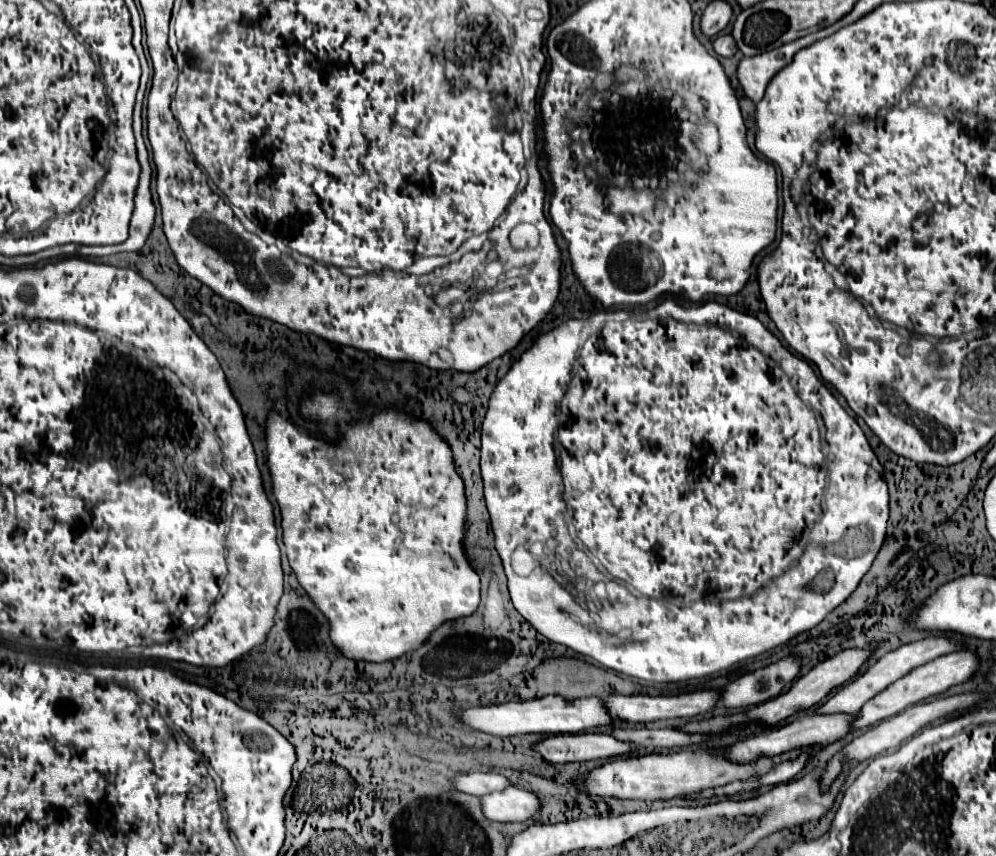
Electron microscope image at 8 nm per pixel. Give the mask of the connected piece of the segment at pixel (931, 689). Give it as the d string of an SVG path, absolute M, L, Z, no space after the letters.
M955 651L955 653L947 653L943 657L937 657L917 669L913 669L911 673L907 673L905 677L897 679L895 683L891 683L891 687L885 687L885 691L877 693L871 701L867 701L859 713L855 715L855 719L851 721L851 731L857 731L857 729L865 729L869 725L875 725L879 721L885 721L887 717L893 717L895 713L901 713L903 709L931 697L931 695L937 695L937 693L943 693L947 691L949 687L953 685L959 685L963 681L967 681L979 667L979 659L969 653L969 651Z

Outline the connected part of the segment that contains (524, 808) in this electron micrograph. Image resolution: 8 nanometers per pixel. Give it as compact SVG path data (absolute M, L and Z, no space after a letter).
M513 785L481 797L481 811L491 821L527 821L539 811L539 807L541 801L533 793Z

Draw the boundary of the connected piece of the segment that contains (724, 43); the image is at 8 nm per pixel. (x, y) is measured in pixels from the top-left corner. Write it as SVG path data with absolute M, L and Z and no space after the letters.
M719 35L713 41L713 51L719 57L733 57L737 53L737 47L735 47L735 41L731 39L731 35Z

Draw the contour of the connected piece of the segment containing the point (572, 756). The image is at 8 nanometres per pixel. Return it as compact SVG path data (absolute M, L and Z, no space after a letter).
M577 733L577 735L551 735L533 743L531 749L539 753L549 763L569 763L569 761L591 761L607 759L617 755L627 755L635 747L619 743L613 737L601 733Z

